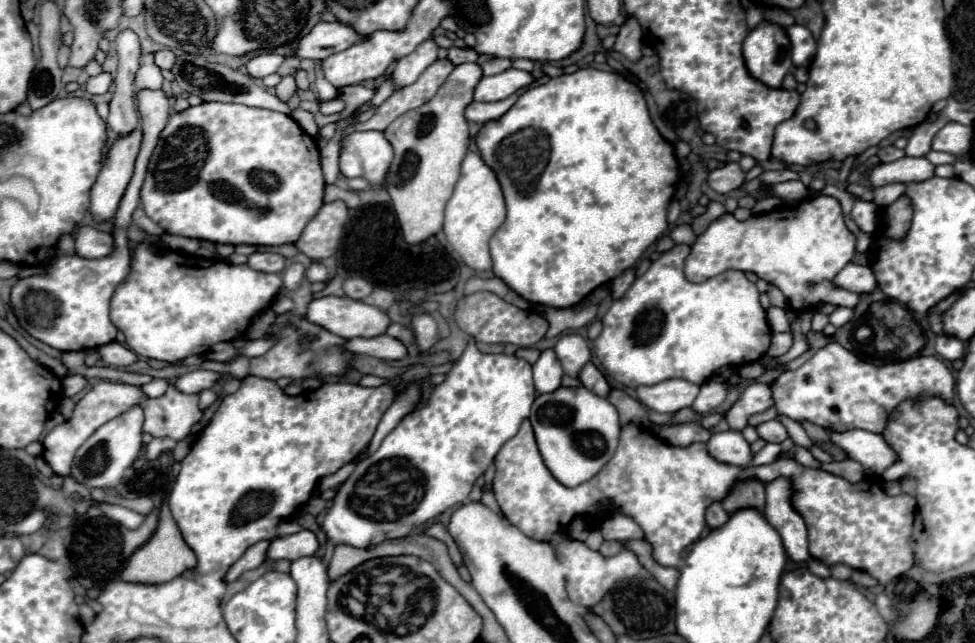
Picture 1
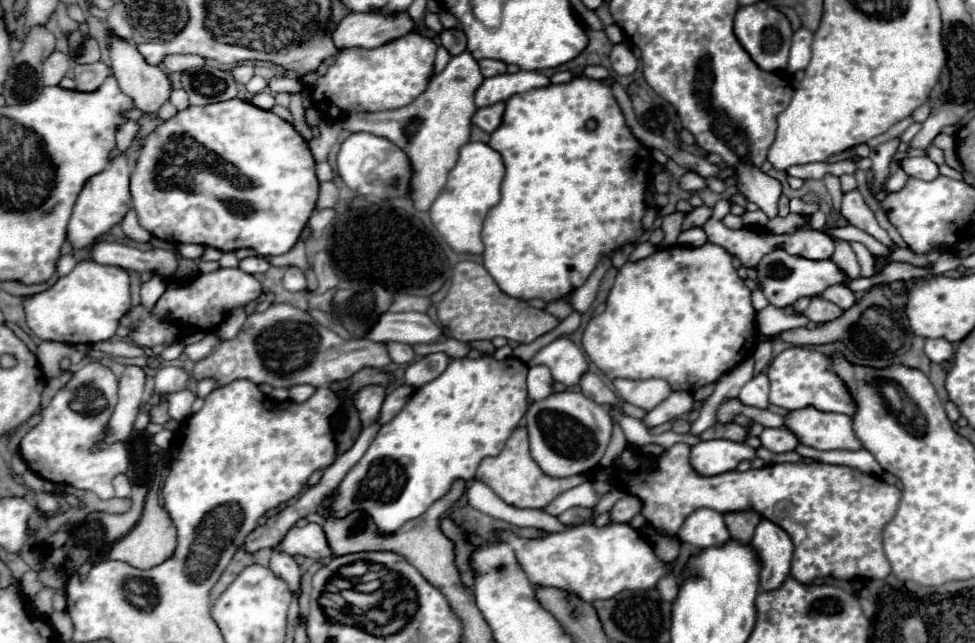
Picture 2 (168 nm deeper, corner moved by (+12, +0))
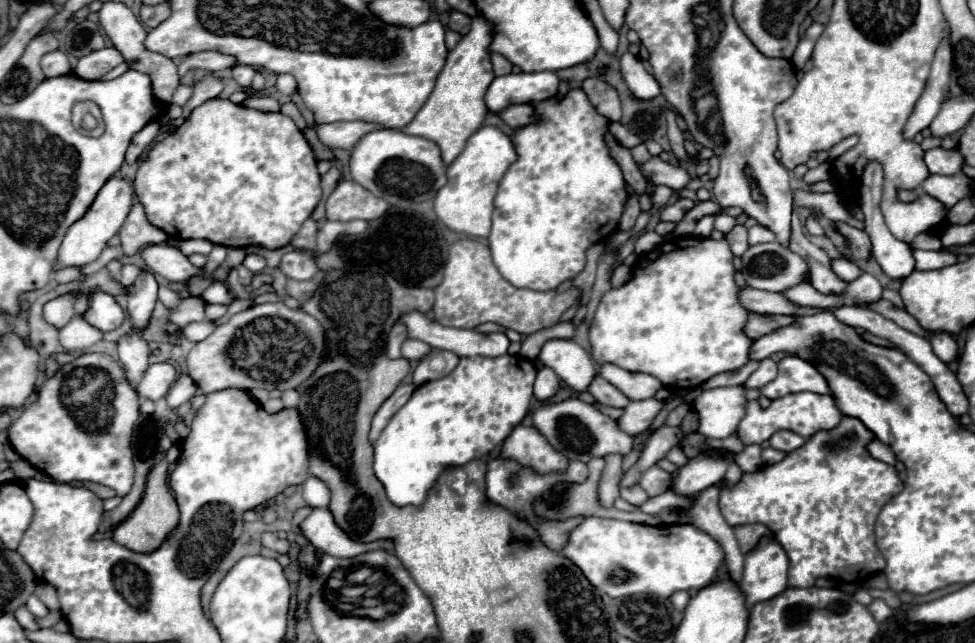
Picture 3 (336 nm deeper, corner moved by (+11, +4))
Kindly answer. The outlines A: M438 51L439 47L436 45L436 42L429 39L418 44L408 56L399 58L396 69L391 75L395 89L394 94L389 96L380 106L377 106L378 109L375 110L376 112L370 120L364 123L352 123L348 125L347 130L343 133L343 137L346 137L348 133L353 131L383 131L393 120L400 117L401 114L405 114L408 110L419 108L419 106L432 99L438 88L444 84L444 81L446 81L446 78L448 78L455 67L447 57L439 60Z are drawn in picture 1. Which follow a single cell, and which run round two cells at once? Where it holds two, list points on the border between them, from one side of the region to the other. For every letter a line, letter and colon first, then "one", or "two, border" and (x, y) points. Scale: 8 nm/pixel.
A: two, border (437, 59), (412, 83), (395, 90)

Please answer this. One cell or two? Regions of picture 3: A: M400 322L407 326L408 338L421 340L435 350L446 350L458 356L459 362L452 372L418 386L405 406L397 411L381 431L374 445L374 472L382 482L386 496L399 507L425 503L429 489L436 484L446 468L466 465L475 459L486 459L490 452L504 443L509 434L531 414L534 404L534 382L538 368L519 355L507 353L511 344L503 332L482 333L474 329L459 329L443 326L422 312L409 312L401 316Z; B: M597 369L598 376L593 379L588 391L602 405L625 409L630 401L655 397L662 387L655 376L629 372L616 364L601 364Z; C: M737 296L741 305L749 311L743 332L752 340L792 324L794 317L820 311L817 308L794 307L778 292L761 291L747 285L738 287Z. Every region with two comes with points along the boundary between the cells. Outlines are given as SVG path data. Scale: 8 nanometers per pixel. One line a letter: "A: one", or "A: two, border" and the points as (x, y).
A: two, border (506, 353), (495, 356), (472, 355), (460, 359)
B: two, border (598, 375), (612, 383), (629, 401)
C: two, border (749, 312), (754, 311), (762, 314), (783, 313), (793, 317)

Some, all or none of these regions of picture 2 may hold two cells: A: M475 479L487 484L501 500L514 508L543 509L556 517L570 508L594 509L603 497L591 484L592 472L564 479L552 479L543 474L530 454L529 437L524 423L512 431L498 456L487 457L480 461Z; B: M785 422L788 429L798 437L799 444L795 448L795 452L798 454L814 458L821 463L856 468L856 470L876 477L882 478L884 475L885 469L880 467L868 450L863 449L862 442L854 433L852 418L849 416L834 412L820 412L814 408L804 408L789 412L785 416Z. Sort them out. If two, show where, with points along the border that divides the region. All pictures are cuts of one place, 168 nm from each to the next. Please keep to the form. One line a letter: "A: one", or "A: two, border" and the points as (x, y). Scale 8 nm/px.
A: two, border (590, 481), (583, 481), (558, 494), (543, 509)
B: two, border (799, 443), (801, 442), (820, 450), (862, 449)

